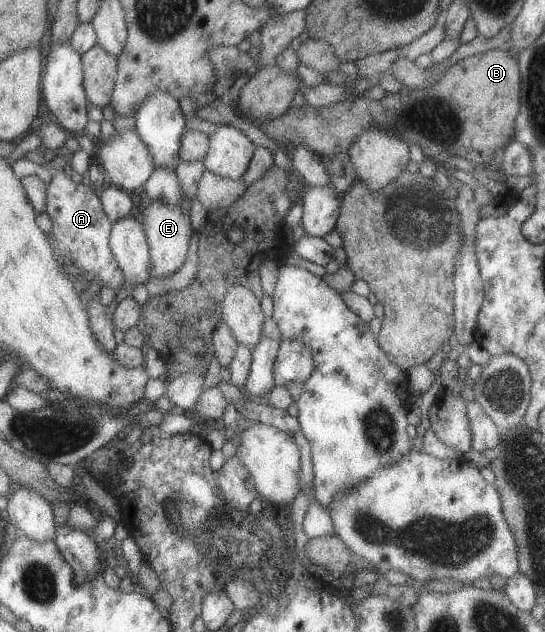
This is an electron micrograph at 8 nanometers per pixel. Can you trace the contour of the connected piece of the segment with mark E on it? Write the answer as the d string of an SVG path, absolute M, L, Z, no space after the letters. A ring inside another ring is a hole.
M153 200L148 208L137 209L137 215L143 222L144 234L150 245L150 278L160 278L160 276L166 278L178 272L178 268L186 262L190 239L195 232L190 223L189 212L184 212L180 205L168 206L168 204Z

